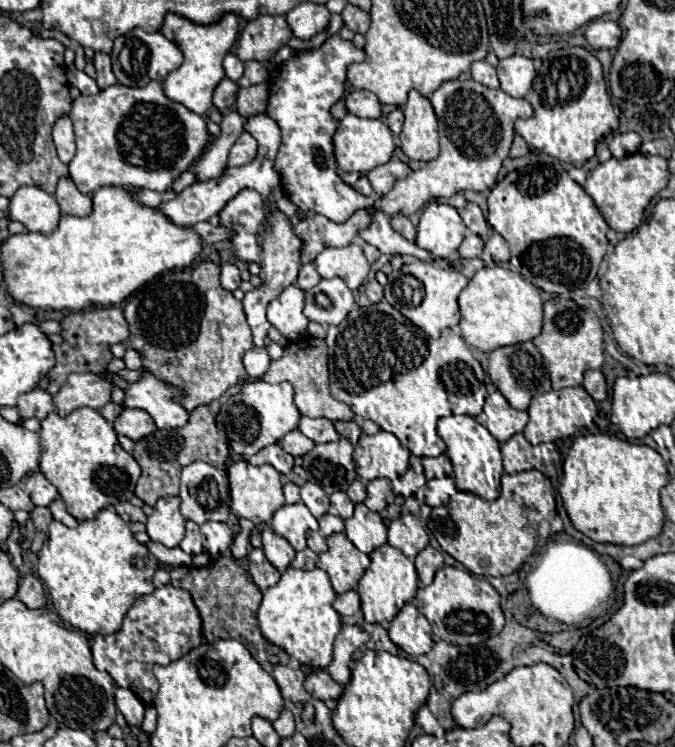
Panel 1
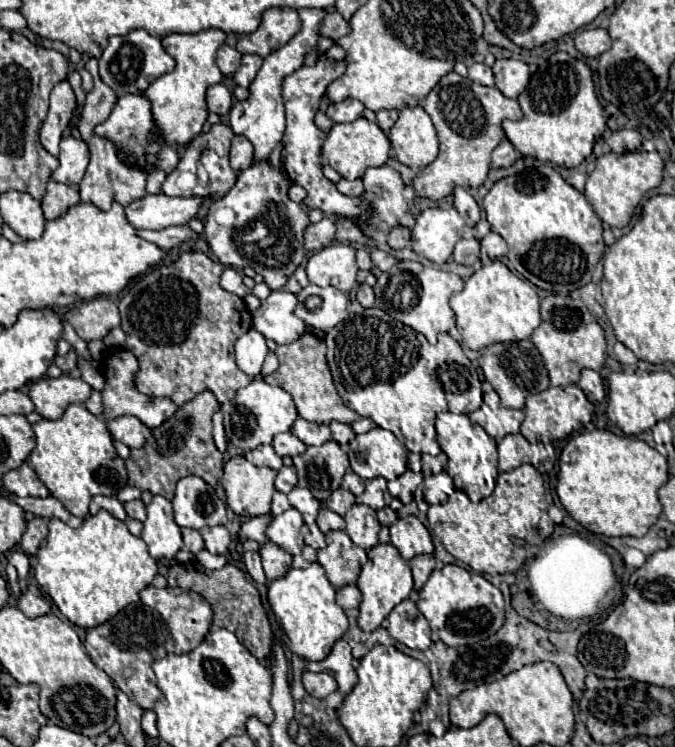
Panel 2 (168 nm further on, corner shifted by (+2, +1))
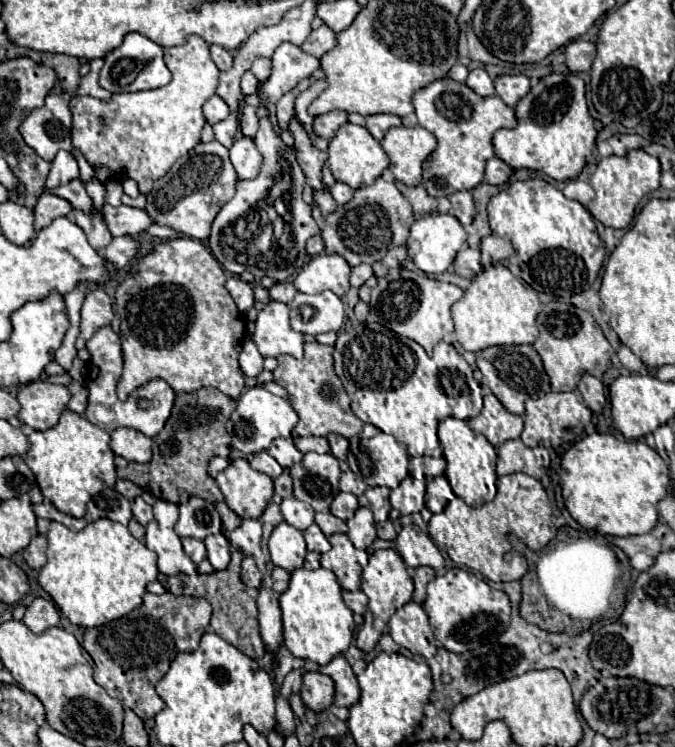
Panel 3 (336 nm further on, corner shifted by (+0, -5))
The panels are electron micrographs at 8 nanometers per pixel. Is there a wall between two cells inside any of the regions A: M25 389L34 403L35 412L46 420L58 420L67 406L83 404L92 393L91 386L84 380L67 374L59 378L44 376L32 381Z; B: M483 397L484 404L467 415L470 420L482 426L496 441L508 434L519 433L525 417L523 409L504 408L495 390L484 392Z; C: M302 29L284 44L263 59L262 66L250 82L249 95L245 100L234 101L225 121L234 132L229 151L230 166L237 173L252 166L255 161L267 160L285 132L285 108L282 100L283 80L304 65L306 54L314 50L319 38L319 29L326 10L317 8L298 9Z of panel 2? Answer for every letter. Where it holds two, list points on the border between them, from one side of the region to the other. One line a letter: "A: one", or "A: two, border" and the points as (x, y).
A: one
B: one
C: two, border (235, 135), (243, 135), (253, 145), (253, 158), (255, 160)

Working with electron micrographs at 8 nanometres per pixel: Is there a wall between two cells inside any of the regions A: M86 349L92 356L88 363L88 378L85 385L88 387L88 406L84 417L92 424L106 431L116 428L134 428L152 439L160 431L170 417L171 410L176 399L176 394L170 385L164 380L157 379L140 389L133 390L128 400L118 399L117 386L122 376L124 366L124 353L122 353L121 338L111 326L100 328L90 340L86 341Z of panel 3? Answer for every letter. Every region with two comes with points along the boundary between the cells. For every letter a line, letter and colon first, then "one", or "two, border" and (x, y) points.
A: one

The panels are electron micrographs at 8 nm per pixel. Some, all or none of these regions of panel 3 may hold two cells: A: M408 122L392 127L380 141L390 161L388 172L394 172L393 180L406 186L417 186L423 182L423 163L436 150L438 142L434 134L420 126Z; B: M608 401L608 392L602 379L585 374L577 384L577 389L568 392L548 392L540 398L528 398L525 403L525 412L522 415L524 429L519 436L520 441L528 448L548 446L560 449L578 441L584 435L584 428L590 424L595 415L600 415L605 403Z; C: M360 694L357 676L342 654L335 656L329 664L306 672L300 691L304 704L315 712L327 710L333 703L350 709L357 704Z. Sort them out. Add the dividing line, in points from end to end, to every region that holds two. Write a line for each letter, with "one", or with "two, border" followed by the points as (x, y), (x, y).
A: one
B: two, border (577, 389), (585, 405), (594, 415)
C: two, border (314, 669), (325, 673), (334, 683), (333, 702)

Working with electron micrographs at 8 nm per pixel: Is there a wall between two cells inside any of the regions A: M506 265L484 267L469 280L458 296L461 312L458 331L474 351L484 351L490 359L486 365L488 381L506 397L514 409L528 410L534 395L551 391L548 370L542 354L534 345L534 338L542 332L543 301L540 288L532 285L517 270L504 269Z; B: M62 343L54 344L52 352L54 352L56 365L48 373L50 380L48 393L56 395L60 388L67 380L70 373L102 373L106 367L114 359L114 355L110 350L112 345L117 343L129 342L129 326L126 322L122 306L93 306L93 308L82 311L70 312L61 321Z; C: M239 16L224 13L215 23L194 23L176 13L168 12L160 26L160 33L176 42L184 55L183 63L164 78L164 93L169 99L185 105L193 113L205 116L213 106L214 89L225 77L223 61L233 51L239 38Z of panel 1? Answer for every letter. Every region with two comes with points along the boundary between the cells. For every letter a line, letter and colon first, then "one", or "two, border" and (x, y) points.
A: two, border (532, 340), (500, 346), (491, 350), (486, 355)
B: one
C: one

